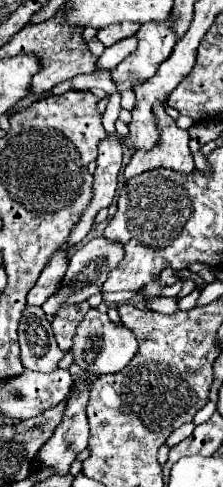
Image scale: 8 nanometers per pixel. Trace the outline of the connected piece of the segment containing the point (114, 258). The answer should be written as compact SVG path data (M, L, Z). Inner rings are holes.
M104 235L94 237L92 241L88 241L82 249L78 249L70 261L68 261L68 271L62 279L62 287L66 287L70 291L70 297L50 297L42 309L46 315L54 315L62 305L76 305L76 303L84 303L90 295L102 293L102 285L106 281L106 277L110 275L110 269L114 269L114 265L118 265L124 257L124 249L122 245L118 245L118 241L110 241ZM76 295L76 297L72 297Z

